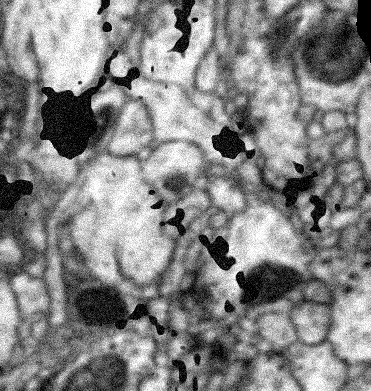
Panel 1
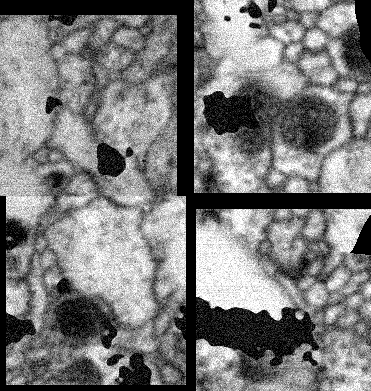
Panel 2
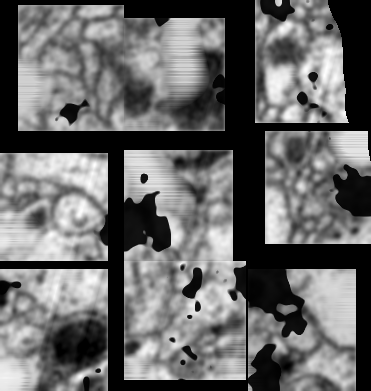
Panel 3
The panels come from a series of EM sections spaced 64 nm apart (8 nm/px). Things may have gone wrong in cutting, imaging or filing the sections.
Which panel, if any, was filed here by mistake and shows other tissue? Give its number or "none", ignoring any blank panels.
none

